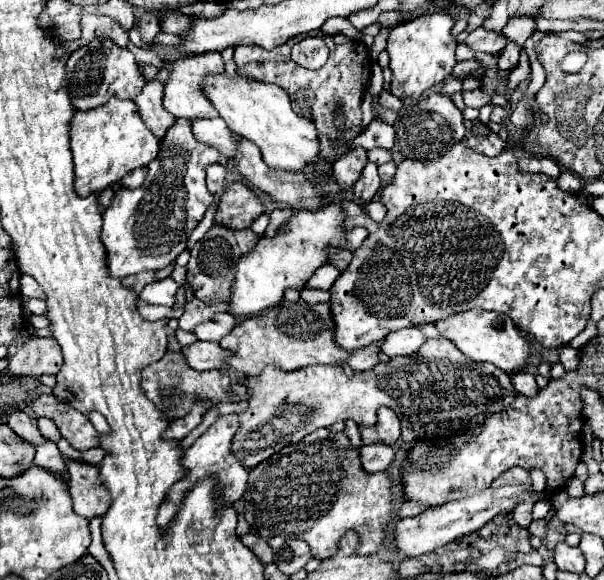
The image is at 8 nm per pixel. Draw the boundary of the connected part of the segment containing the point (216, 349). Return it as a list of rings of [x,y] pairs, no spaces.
[[[197,340],[191,346],[185,346],[181,352],[187,364],[195,370],[225,370],[227,368],[227,364],[223,362],[227,352],[219,344]]]

